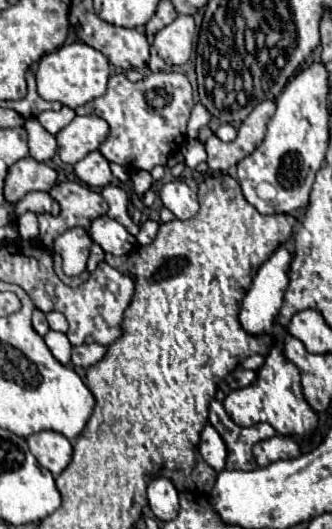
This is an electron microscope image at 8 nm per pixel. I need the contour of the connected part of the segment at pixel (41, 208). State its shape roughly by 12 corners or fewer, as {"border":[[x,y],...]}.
{"border":[[30,192],[16,204],[18,214],[60,214],[48,192]]}

